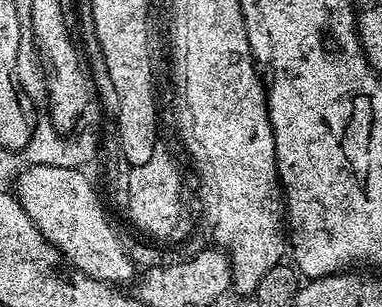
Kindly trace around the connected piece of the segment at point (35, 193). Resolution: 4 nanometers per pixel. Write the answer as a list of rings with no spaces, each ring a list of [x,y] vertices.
[[[24,165],[17,174],[19,203],[25,208],[29,220],[37,224],[41,236],[60,250],[68,266],[98,282],[130,283],[137,274],[135,262],[127,255],[124,239],[115,235],[103,211],[105,202],[100,191],[98,194],[94,184],[82,173],[82,169],[73,167]]]

